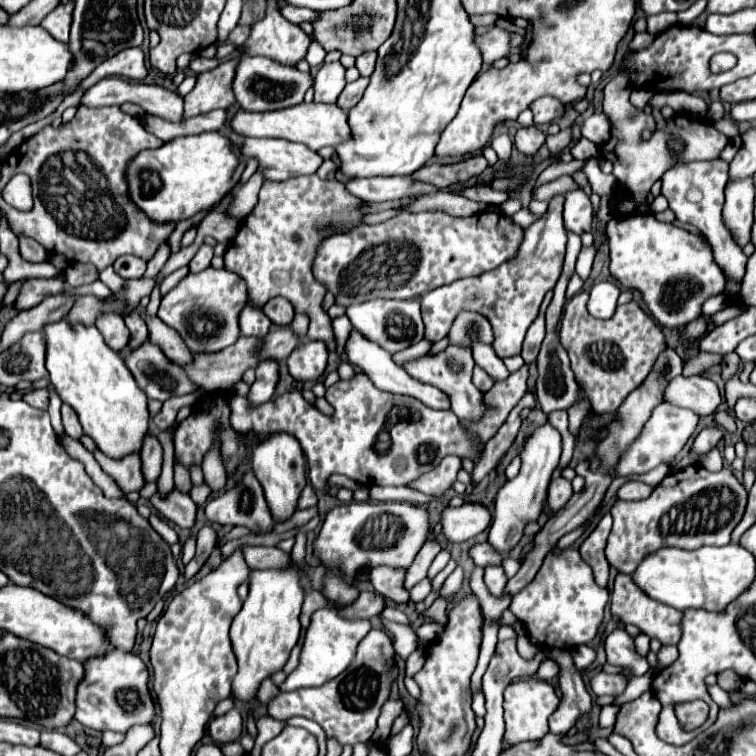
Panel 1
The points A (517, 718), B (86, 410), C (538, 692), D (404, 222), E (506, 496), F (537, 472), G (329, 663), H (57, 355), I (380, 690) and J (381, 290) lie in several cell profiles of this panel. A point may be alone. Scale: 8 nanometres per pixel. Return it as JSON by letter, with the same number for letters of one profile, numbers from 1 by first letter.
{"A":1,"B":2,"C":1,"D":3,"E":4,"F":4,"G":5,"H":2,"I":6,"J":3}

